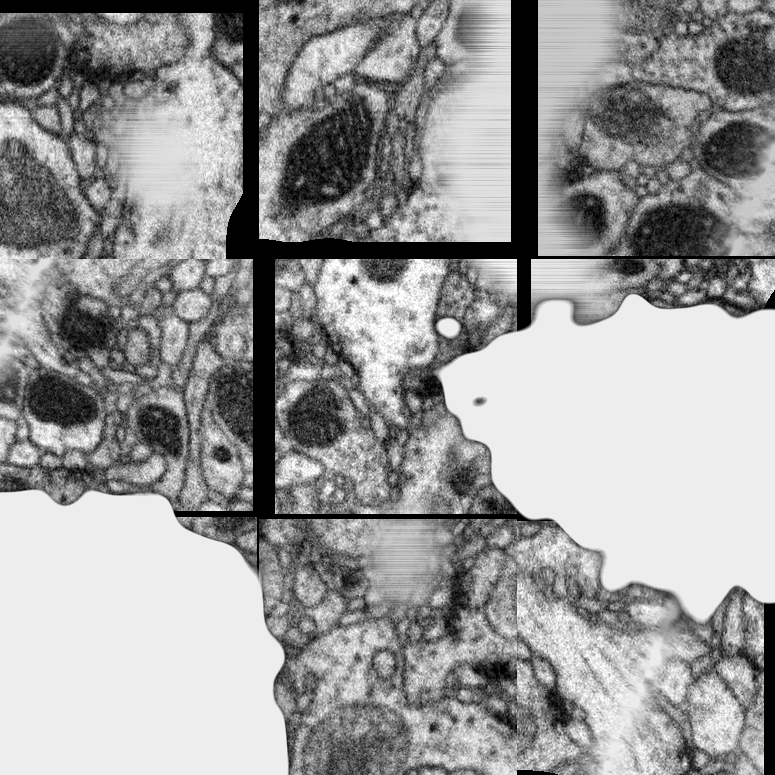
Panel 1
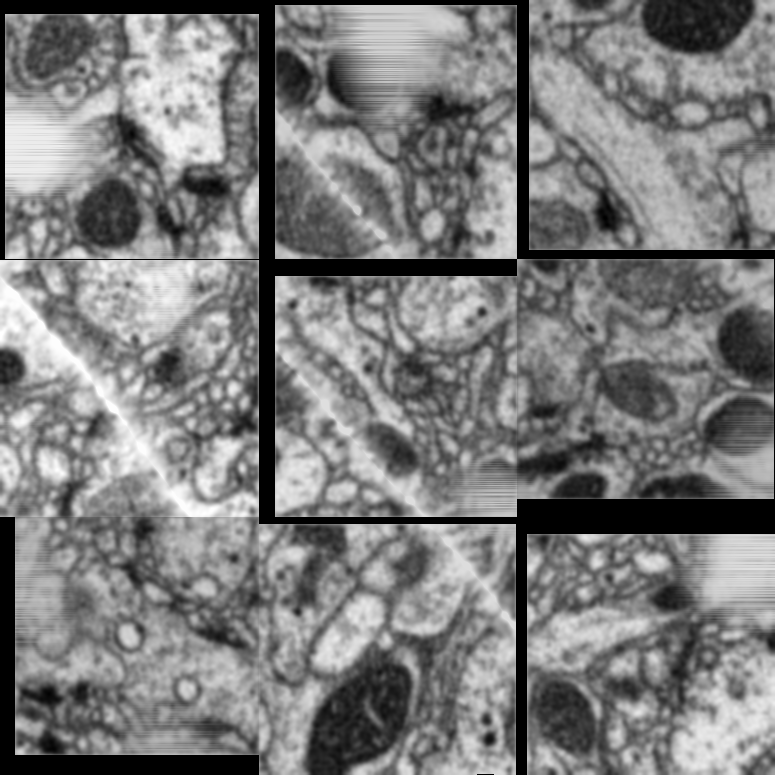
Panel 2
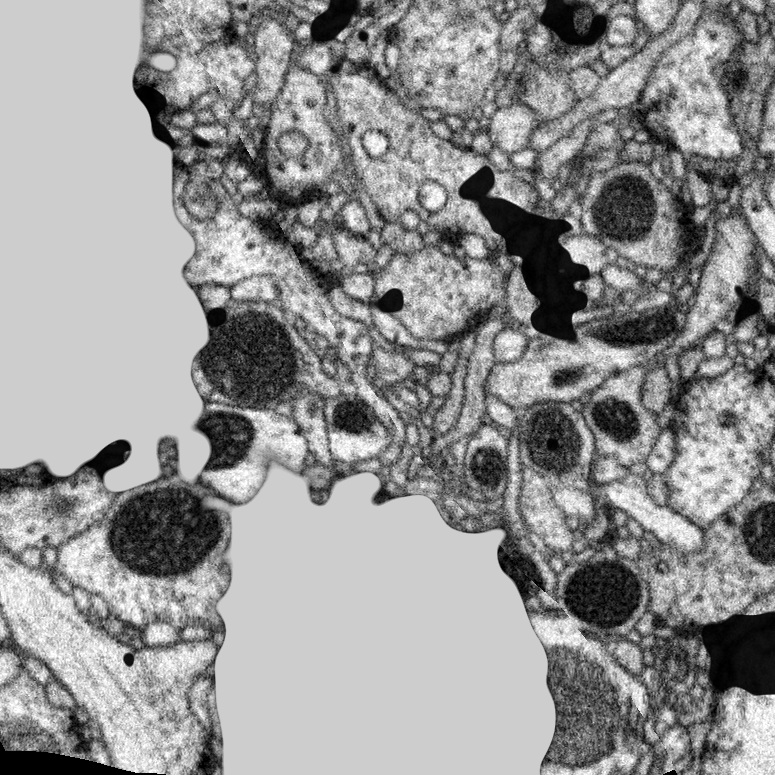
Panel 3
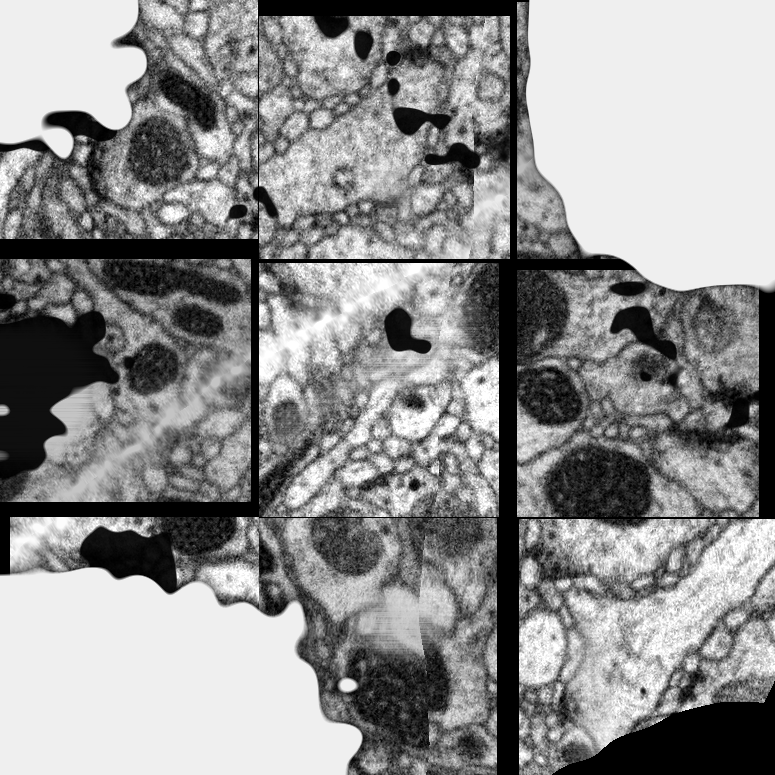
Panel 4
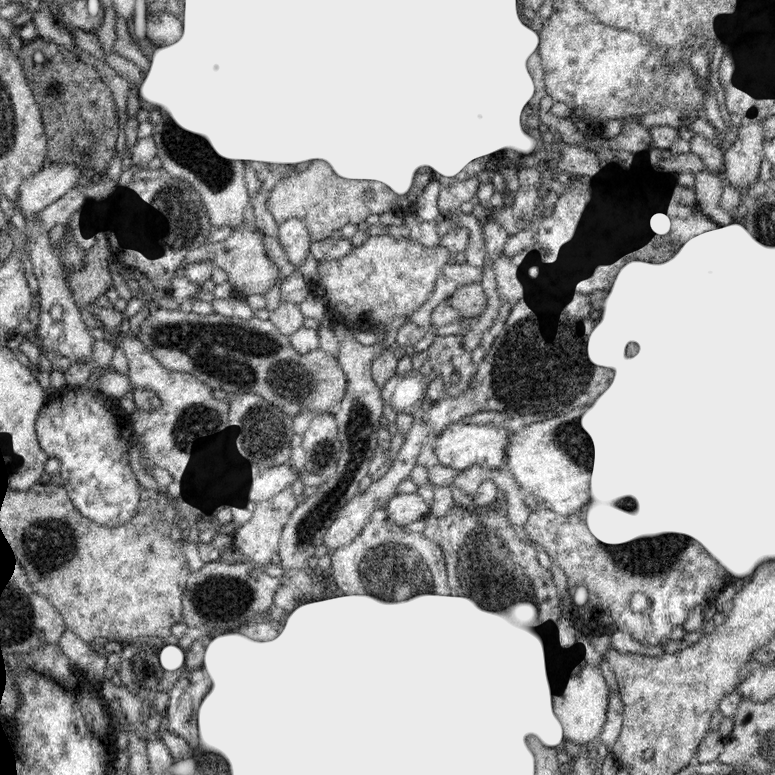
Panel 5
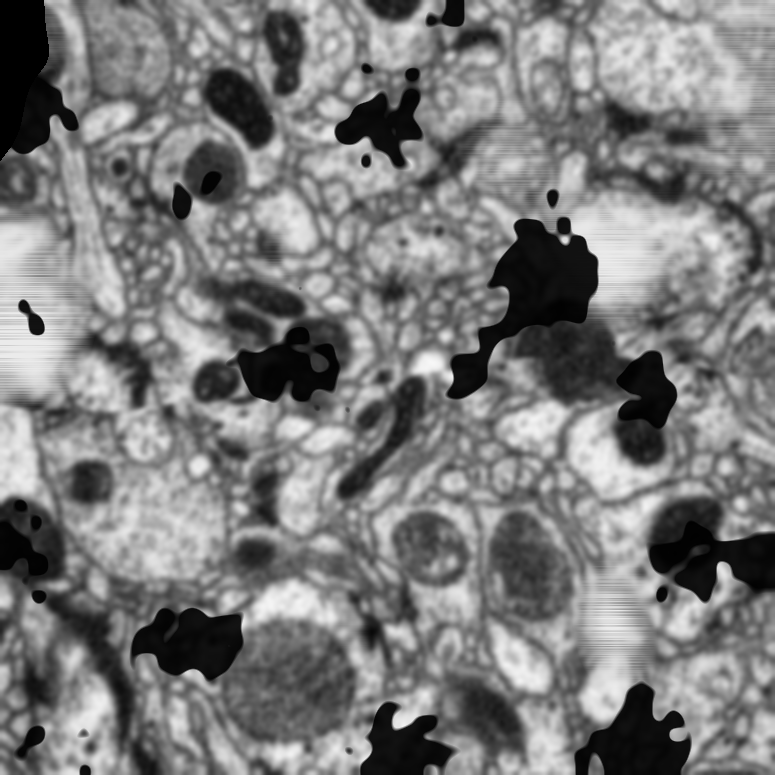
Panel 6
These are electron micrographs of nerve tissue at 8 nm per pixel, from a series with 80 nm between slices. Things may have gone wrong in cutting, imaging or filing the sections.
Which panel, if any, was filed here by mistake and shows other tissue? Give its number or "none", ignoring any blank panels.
none

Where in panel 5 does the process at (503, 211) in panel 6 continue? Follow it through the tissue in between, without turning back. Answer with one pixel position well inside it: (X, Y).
(513, 285)

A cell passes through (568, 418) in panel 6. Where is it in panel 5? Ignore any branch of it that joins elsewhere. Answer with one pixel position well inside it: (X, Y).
(464, 445)

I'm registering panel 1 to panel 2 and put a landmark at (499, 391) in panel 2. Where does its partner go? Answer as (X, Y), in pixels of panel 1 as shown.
(165, 337)

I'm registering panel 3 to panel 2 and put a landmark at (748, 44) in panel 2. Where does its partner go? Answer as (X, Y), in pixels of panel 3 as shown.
(218, 565)

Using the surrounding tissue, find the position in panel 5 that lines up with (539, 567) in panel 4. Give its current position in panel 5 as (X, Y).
(571, 626)

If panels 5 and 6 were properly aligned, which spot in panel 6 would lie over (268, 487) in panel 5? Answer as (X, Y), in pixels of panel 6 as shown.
(310, 446)

